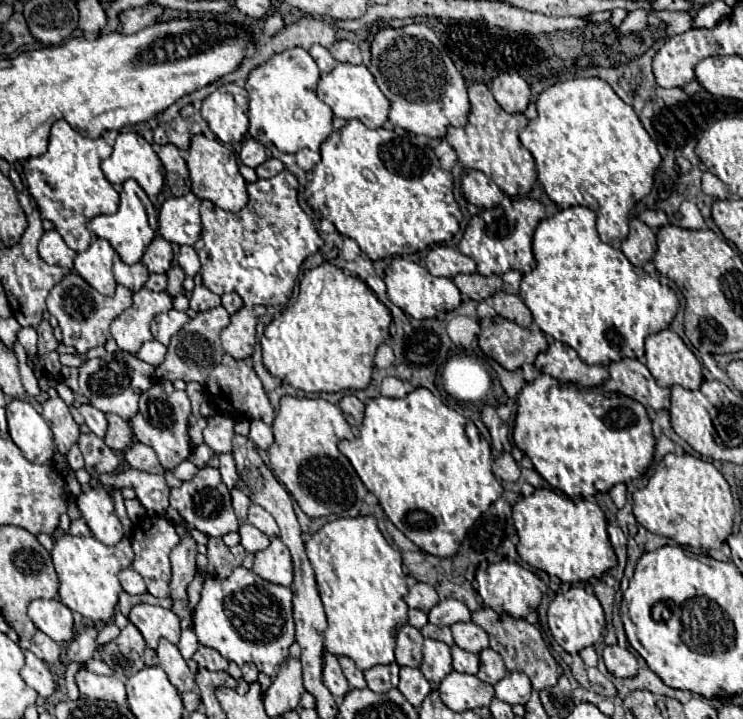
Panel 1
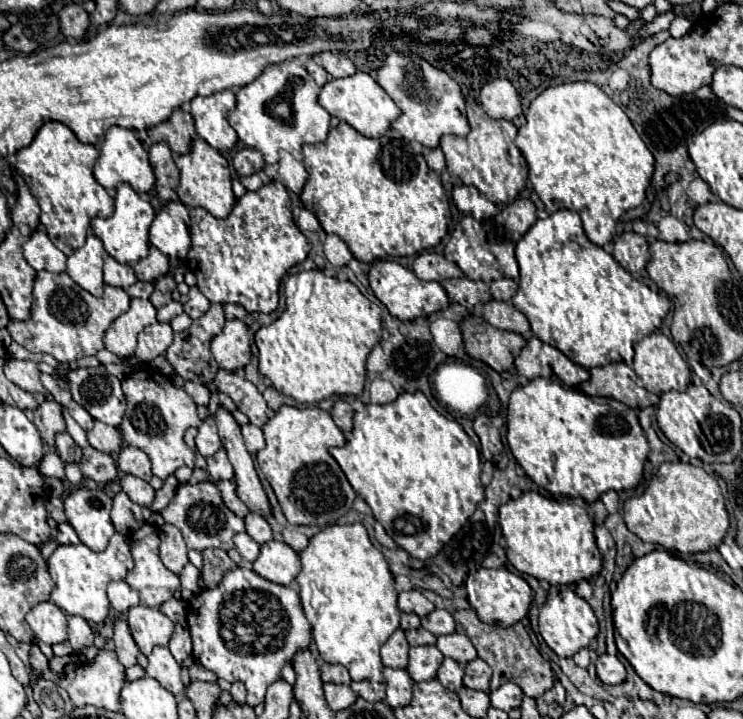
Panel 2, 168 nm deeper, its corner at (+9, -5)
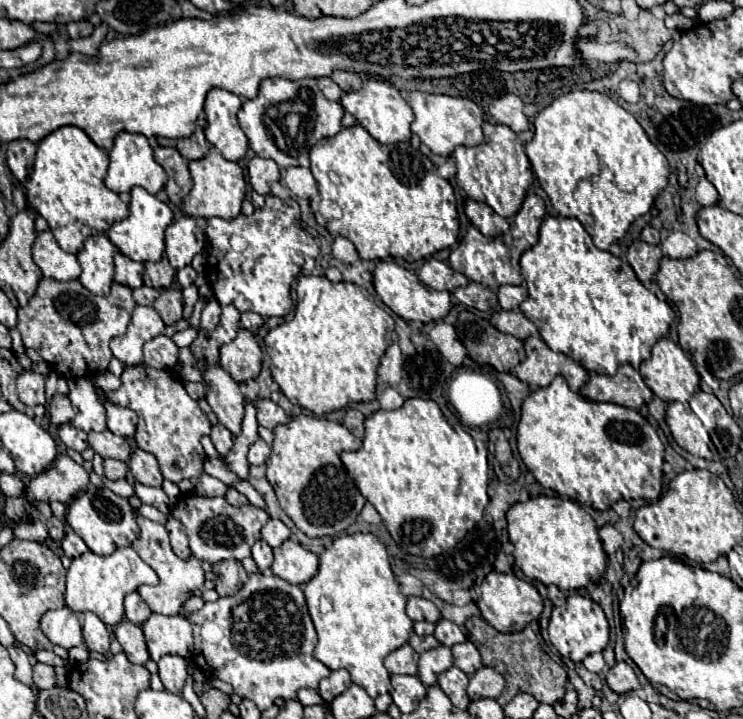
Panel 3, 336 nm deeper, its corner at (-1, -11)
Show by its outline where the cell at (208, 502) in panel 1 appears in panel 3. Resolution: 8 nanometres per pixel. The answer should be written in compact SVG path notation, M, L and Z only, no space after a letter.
M202 495L180 497L172 509L172 515L186 527L192 555L200 561L210 563L218 563L222 559L242 561L244 557L250 557L250 547L260 539L260 529L268 521L268 513L252 505L232 507L224 497Z

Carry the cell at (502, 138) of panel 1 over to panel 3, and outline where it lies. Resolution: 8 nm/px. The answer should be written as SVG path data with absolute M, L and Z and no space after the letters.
M486 121L484 125L484 143L478 147L456 147L454 161L456 161L456 181L458 187L464 189L464 193L474 199L490 205L494 213L500 217L514 217L520 209L528 187L534 179L529 159L525 153L522 143L518 141L516 133L500 123Z

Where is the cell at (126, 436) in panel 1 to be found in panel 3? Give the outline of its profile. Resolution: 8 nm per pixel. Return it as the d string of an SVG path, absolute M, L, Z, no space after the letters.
M90 431L88 433L88 445L102 457L102 459L120 459L120 461L128 461L130 459L130 445L124 437L114 435L112 431Z

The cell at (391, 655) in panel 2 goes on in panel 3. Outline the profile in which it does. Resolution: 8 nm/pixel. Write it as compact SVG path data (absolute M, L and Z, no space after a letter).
M406 643L400 649L392 651L384 659L384 667L388 673L398 673L398 675L416 675L418 673L418 653Z

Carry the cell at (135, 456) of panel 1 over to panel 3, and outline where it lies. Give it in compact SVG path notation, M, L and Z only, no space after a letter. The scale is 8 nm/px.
M134 449L128 467L130 467L130 473L134 475L134 479L138 483L150 485L150 487L160 487L162 485L162 473L160 473L158 461L152 453L142 451L142 449Z

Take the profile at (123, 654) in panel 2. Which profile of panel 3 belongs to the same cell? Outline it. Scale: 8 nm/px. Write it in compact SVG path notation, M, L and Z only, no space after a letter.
M122 621L120 625L116 625L114 633L116 633L116 639L120 641L120 645L122 645L122 649L124 649L130 663L144 665L150 659L142 627L138 627L130 621Z

